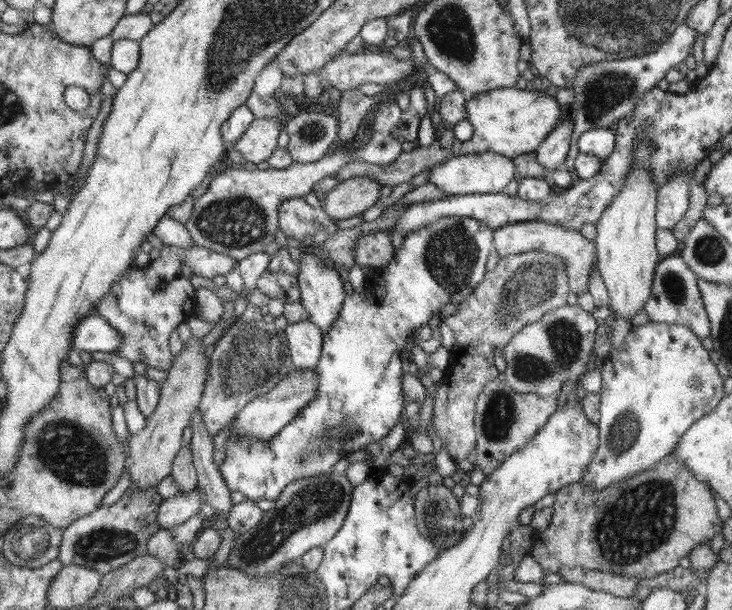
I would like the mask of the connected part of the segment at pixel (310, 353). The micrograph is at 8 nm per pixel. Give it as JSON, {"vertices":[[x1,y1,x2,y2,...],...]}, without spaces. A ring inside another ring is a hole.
{"vertices":[[309,319,288,324,285,328,287,348,294,368,315,370,323,346,323,332]]}

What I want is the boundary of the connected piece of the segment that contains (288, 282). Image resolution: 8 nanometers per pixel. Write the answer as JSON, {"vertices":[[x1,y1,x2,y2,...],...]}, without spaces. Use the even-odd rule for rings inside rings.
{"vertices":[[265,271,257,281,257,288,270,298,278,298,286,303,299,302,300,290,297,278,288,272,267,272]]}

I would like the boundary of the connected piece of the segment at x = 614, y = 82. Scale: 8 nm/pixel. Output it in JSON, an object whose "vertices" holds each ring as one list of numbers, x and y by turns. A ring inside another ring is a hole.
{"vertices":[[682,22,670,35,668,41,663,42,656,50,638,57,618,60,602,61,598,63,586,63,578,69,574,77,574,101,570,104,574,128,570,138,570,150,566,156,565,165,568,171,575,170,575,159,579,153,578,136,586,130,598,130,613,128,615,123,632,114,636,110,638,100,658,86,660,80,664,80,666,72,677,64,685,62,694,46,697,33,688,28,686,22]]}

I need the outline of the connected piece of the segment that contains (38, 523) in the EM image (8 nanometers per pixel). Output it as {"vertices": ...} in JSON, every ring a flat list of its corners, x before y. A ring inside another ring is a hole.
{"vertices":[[26,516,2,534,1,554,14,565,36,568,57,559,62,534,42,517]]}

